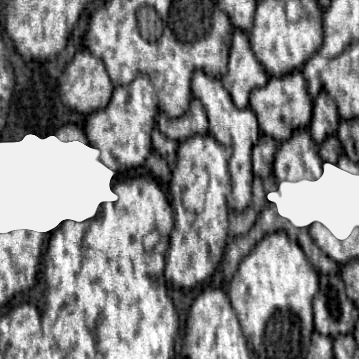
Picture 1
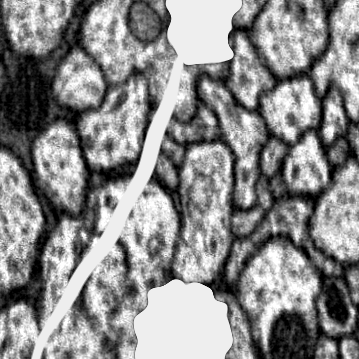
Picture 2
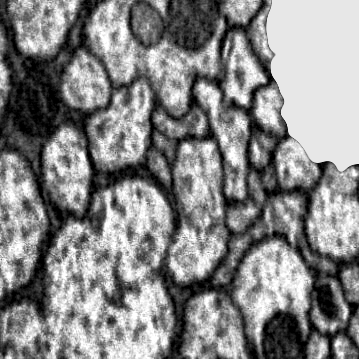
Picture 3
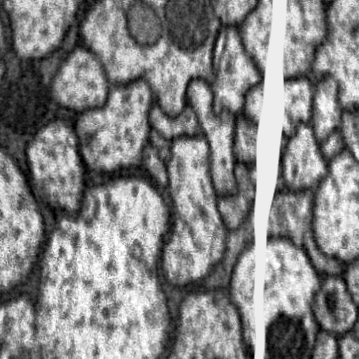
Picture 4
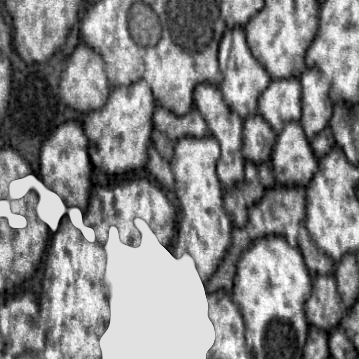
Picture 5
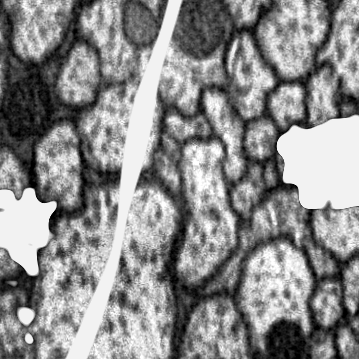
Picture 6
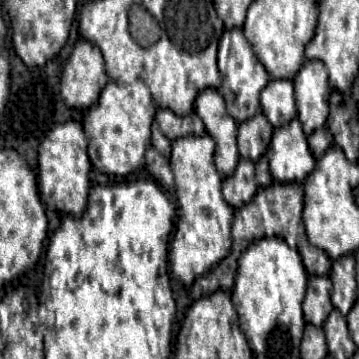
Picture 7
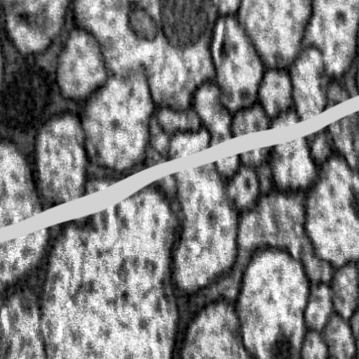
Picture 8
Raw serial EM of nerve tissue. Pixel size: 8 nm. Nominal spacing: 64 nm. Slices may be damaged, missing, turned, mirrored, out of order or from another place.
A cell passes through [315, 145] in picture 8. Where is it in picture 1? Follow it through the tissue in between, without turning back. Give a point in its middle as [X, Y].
[330, 151]

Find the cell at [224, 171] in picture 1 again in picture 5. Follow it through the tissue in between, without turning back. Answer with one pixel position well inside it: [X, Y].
[204, 238]

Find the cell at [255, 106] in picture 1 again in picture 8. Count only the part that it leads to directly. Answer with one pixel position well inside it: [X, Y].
[275, 95]

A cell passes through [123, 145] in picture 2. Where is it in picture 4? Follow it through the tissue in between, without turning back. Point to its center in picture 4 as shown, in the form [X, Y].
[114, 135]

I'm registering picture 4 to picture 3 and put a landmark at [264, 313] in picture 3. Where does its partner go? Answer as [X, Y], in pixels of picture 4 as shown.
[269, 314]

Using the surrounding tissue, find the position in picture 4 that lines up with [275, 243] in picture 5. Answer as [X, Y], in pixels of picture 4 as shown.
[280, 244]

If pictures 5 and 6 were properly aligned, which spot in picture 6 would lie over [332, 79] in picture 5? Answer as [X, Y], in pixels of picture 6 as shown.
[342, 82]

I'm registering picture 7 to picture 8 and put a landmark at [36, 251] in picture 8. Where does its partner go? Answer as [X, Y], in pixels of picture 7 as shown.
[34, 245]

